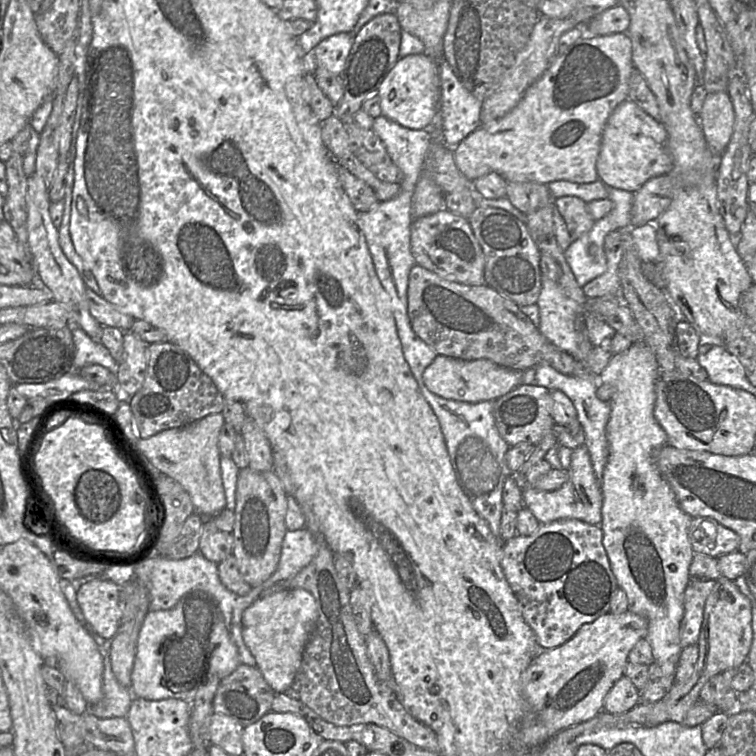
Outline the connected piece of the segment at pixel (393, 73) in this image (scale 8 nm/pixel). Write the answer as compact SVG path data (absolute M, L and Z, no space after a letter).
M426 53L411 54L399 58L381 82L377 94L381 99L381 112L383 116L406 128L414 130L425 129L430 125L440 105L439 63Z

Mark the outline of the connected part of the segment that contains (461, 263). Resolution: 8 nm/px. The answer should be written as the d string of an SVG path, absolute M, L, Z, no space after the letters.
M442 210L412 221L410 232L411 252L416 264L449 281L485 285L484 254L467 219Z

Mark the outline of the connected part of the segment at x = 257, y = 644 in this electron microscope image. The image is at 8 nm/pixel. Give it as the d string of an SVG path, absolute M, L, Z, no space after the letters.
M302 588L260 597L243 612L243 640L255 658L256 667L276 693L286 692L291 687L316 623L315 599Z

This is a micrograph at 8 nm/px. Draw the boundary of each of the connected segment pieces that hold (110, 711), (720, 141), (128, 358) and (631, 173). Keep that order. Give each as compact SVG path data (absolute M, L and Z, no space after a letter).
M106 641L103 646L100 646L100 652L104 658L103 696L98 703L89 707L90 713L104 719L125 717L134 698L130 688L119 684L113 674L110 662L110 649L110 641Z
M727 91L707 93L700 115L700 126L710 149L721 155L733 133L734 108Z
M123 331L123 361L116 372L116 393L129 400L142 386L147 369L148 343L131 331Z
M626 99L614 109L605 125L596 161L598 180L607 186L634 193L650 178L672 172L673 160L666 141L664 126L632 100Z

